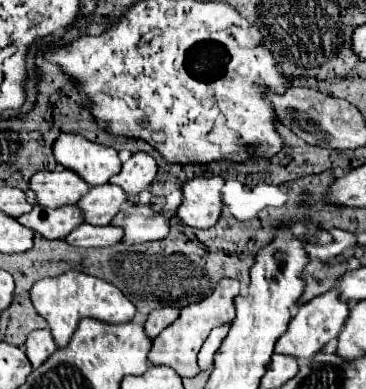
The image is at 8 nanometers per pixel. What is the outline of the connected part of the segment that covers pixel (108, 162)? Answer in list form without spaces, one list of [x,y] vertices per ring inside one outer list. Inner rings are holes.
[[[59,134],[53,144],[53,154],[59,164],[77,172],[91,186],[109,182],[121,170],[121,160],[113,146],[91,142],[81,134]]]

